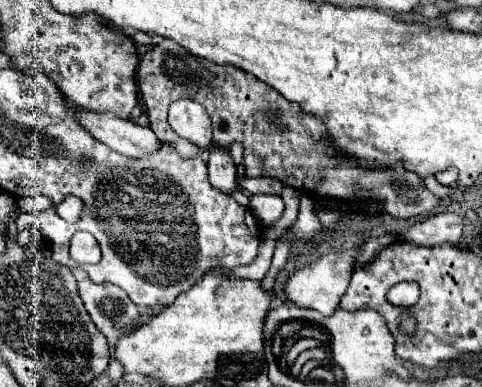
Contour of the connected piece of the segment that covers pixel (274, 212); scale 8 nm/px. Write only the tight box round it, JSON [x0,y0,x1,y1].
[249,195,283,225]

